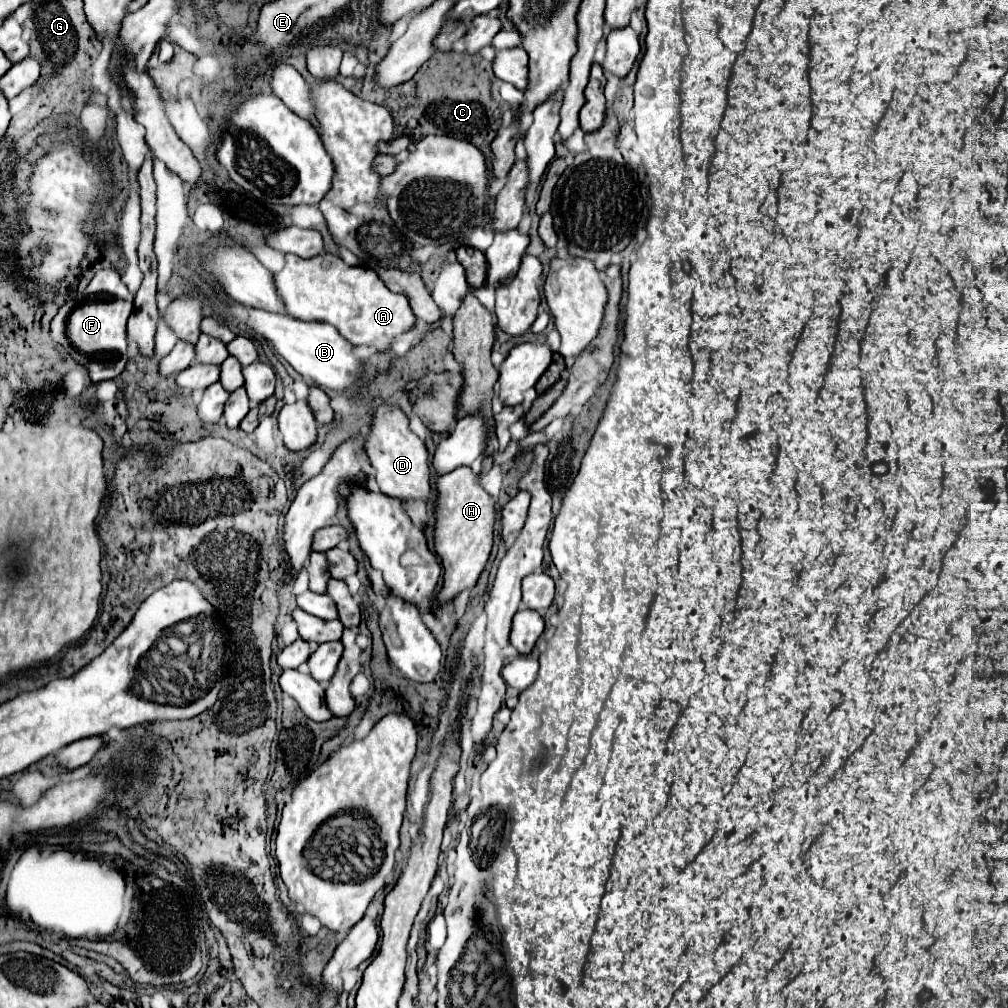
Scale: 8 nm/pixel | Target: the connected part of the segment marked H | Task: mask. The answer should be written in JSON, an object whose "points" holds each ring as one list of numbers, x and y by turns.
{"points":[[458,467,438,477,438,509,434,549,442,559,444,585,438,593,440,601,450,601,460,591,476,585,492,549,494,539,494,499,482,487,480,477,470,467]]}

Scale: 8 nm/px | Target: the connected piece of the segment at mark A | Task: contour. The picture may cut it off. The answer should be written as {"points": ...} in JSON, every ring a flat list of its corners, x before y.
{"points":[[286,227,272,233,268,237,268,245,282,253,294,253,286,255,284,269,274,275,288,315,300,321,330,323,338,327,340,335,352,345,368,345,376,351,388,351,396,337,414,327,416,315,408,299,400,293,392,293,374,269,366,269,364,265,346,265,338,255,320,255,324,251,320,231]]}

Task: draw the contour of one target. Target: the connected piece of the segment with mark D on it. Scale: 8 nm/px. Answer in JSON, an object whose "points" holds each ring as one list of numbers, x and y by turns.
{"points":[[382,399,374,401,374,431,370,431,370,439,366,439,366,455,376,469,376,481,380,491,388,497,396,497,400,501,430,501,430,465,428,465,428,449,420,437,416,437,408,427,408,417,400,407,390,407]]}

